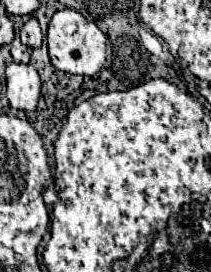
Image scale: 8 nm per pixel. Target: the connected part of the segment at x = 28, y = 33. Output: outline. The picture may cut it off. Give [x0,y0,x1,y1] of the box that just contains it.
[19,16,41,48]

